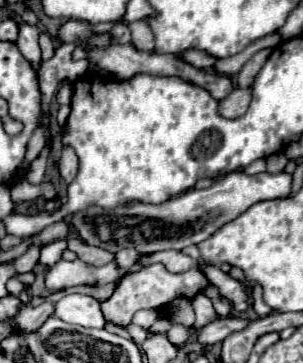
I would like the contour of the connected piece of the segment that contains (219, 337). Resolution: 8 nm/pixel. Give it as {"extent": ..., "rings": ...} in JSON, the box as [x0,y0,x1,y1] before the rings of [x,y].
{"extent":[197,317,249,345],"rings":[[[225,317],[225,319],[215,319],[213,323],[209,323],[207,327],[203,327],[201,331],[197,331],[197,337],[201,343],[205,345],[215,345],[219,341],[223,341],[227,335],[241,331],[249,325],[249,319],[245,317]]]}

